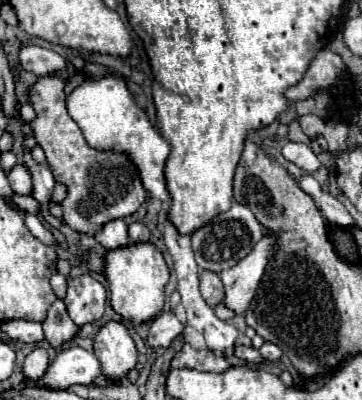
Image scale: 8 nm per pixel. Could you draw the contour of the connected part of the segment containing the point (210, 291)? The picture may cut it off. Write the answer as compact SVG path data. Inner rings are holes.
M200 270L200 292L210 306L220 304L224 300L224 286L220 282L220 276L210 270Z

